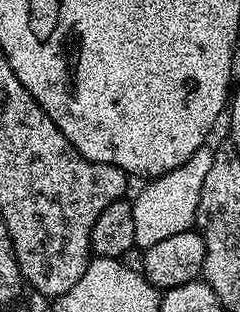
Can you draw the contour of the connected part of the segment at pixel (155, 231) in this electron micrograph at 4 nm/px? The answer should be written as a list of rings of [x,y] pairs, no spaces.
[[[203,148],[192,152],[180,168],[172,168],[158,178],[151,178],[135,198],[132,198],[132,220],[136,220],[136,243],[146,248],[150,243],[160,241],[164,237],[191,229],[198,220],[200,204],[200,188],[204,188],[204,176],[212,168],[214,150]]]

